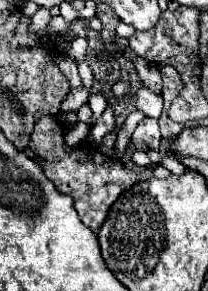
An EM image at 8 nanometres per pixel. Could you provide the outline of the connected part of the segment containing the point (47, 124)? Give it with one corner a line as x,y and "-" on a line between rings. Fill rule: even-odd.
42,116
42,120
38,120
38,124
34,126
32,132
32,140
30,140
30,148
44,158
42,170
44,174
54,182
54,186
62,192
74,198
76,202
76,212
80,216
80,220
92,228
94,232
98,232
98,228
102,226
110,206
114,204
114,200
136,182
136,174
126,170
122,162
104,156
100,152
90,152
90,144
78,146
74,150
70,150
64,144
64,126
54,118
54,116

